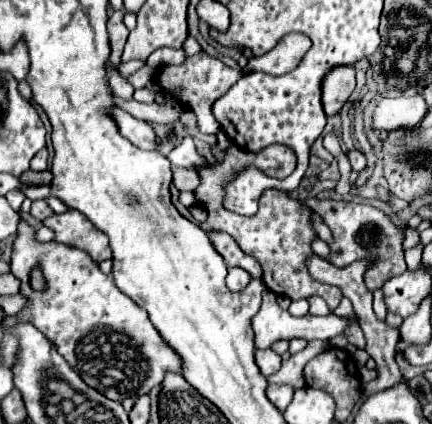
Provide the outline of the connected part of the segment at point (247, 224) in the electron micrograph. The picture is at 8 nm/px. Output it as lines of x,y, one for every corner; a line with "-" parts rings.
230,144
230,148
226,150
226,158
222,162
216,162
212,168
200,170
202,184
196,190
196,198
204,204
208,212
208,218
206,222
200,224
200,228
228,232
246,254
254,256
260,262
264,270
262,280
266,288
272,290
274,294
284,294
292,300
300,300
300,298
308,298
316,294
326,300
330,310
334,310
342,298
342,292
336,286
328,286
328,284
312,280
304,266
306,256
312,254
310,242
316,238
316,234
310,228
310,210
306,206
302,206
298,200
288,198
286,192
276,188
268,188
266,192
262,192
258,202
260,206
254,216
230,214
226,212
222,204
222,196
226,194
224,188
232,178
236,178
244,168
250,168
250,164
268,164
268,162
278,162
278,174
290,174
292,166
296,166
296,156
286,146
268,146
264,148
264,152
254,154
254,152
246,152
238,148
236,144

